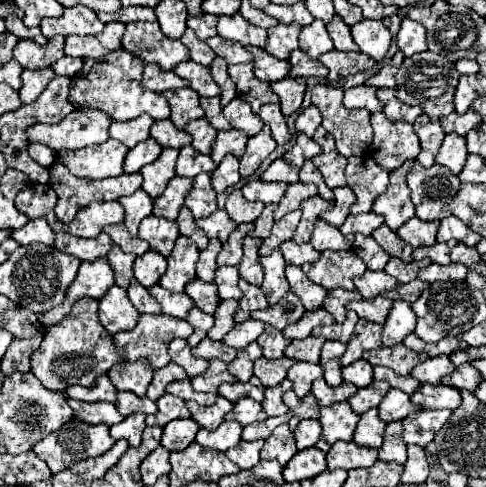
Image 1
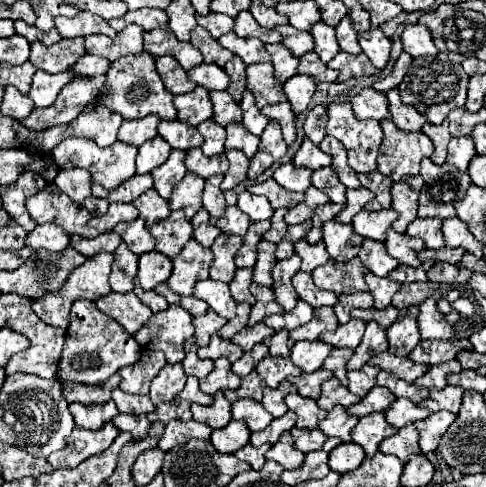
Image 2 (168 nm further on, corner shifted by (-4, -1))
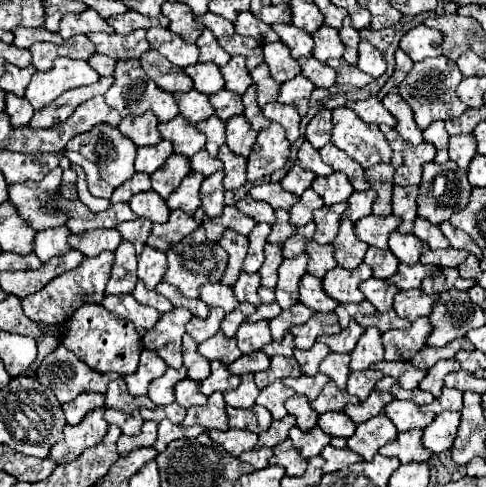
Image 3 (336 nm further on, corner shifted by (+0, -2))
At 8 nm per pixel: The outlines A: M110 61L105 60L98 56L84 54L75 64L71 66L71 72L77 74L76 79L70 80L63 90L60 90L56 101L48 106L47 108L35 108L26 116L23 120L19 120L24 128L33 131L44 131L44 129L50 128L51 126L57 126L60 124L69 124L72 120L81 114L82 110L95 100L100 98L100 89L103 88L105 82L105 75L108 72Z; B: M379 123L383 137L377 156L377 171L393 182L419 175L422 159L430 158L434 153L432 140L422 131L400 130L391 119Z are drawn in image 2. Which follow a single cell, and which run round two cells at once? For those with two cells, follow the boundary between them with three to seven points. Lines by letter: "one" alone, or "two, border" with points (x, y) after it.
A: two, border (104, 75), (90, 77), (77, 77)
B: one

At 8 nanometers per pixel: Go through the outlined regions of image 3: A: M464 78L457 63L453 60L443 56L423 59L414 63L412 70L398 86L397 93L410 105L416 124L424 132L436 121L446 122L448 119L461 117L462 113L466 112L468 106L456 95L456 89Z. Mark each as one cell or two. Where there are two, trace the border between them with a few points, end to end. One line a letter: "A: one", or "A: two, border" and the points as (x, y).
A: one

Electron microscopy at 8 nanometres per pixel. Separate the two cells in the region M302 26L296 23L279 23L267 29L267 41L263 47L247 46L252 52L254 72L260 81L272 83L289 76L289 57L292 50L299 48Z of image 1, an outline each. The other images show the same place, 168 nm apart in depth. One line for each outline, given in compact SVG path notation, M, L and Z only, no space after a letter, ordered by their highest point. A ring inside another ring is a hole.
M279 23L267 29L267 41L264 49L280 60L289 60L292 50L299 48L299 34L302 26L296 23Z
M247 46L252 52L254 72L260 81L272 83L289 76L291 69L289 60L280 60L275 55L268 53L263 47Z

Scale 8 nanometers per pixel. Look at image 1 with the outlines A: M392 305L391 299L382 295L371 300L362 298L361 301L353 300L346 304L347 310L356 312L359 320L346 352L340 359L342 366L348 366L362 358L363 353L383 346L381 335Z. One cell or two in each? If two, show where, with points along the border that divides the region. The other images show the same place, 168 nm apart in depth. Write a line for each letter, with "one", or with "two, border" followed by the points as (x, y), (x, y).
A: two, border (359, 318), (365, 318), (383, 325)

